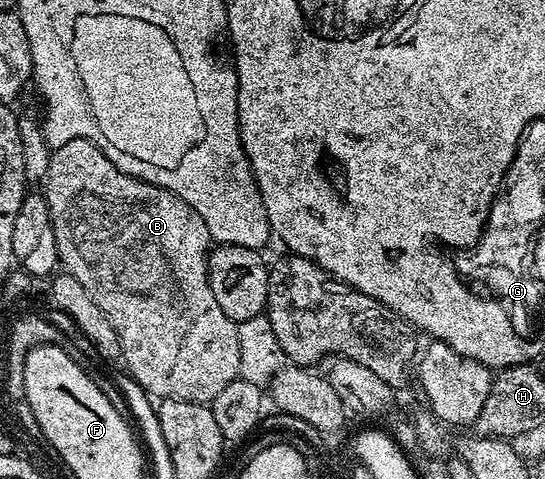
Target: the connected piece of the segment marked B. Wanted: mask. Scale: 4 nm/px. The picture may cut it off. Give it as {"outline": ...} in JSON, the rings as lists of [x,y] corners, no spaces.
{"outline":[[[85,139],[66,141],[66,145],[57,147],[51,152],[49,168],[46,169],[42,178],[43,185],[42,194],[50,209],[54,241],[60,258],[59,266],[67,274],[78,277],[78,281],[82,281],[82,285],[86,285],[86,293],[90,293],[90,297],[94,297],[98,309],[102,309],[102,313],[106,313],[110,325],[114,325],[114,333],[118,333],[118,341],[120,342],[122,363],[125,363],[124,367],[127,373],[157,400],[181,399],[191,403],[211,404],[212,399],[218,397],[218,393],[222,393],[222,389],[226,389],[226,385],[230,385],[230,381],[238,378],[240,362],[238,361],[238,325],[233,319],[226,317],[226,313],[222,313],[222,308],[218,305],[208,284],[210,236],[206,229],[206,221],[202,221],[202,217],[198,217],[198,213],[194,213],[194,209],[190,209],[190,205],[186,205],[186,201],[182,201],[182,197],[178,197],[153,183],[135,179],[133,175],[127,175],[126,172],[117,169],[108,160],[106,153],[102,149],[98,149],[96,143]]]}

